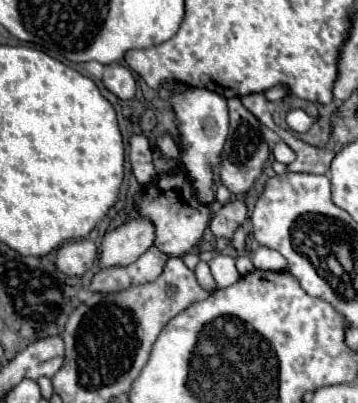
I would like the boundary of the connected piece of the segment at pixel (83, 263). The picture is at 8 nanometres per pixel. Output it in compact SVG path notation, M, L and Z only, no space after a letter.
M90 239L66 243L56 253L56 267L58 271L64 271L66 275L84 275L96 259L96 245Z

